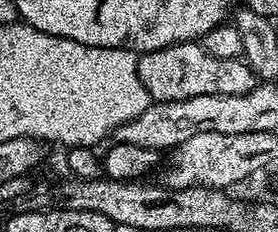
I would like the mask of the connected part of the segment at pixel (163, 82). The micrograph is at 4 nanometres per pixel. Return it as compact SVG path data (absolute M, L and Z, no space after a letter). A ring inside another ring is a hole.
M200 41L180 42L140 55L139 78L153 102L191 100L191 96L243 96L259 85L257 73L241 58L219 60L202 48Z

